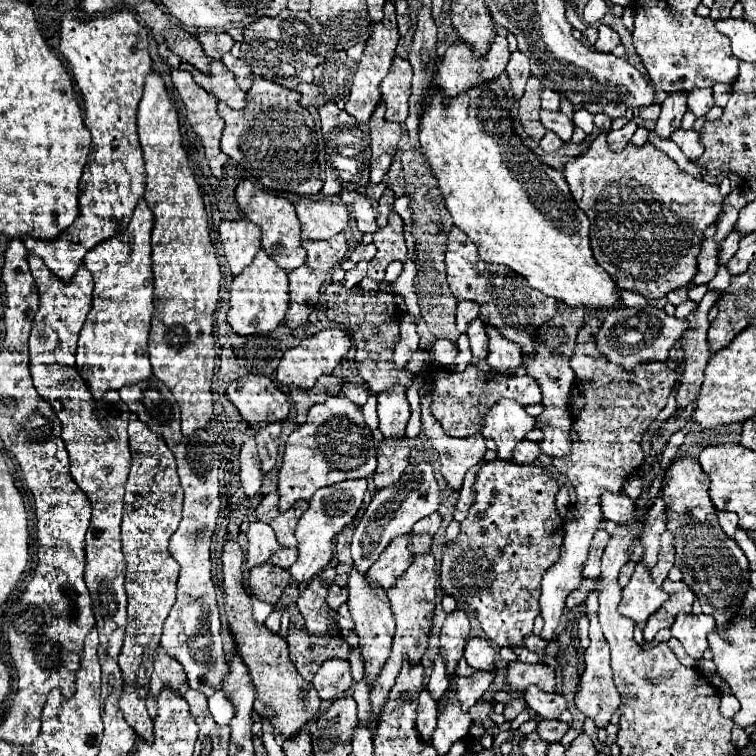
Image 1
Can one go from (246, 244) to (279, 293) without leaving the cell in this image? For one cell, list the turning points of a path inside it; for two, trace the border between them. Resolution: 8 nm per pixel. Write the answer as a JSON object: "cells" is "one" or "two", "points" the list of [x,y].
{"cells":"two","points":[[235,276],[241,274],[251,264],[260,249]]}

